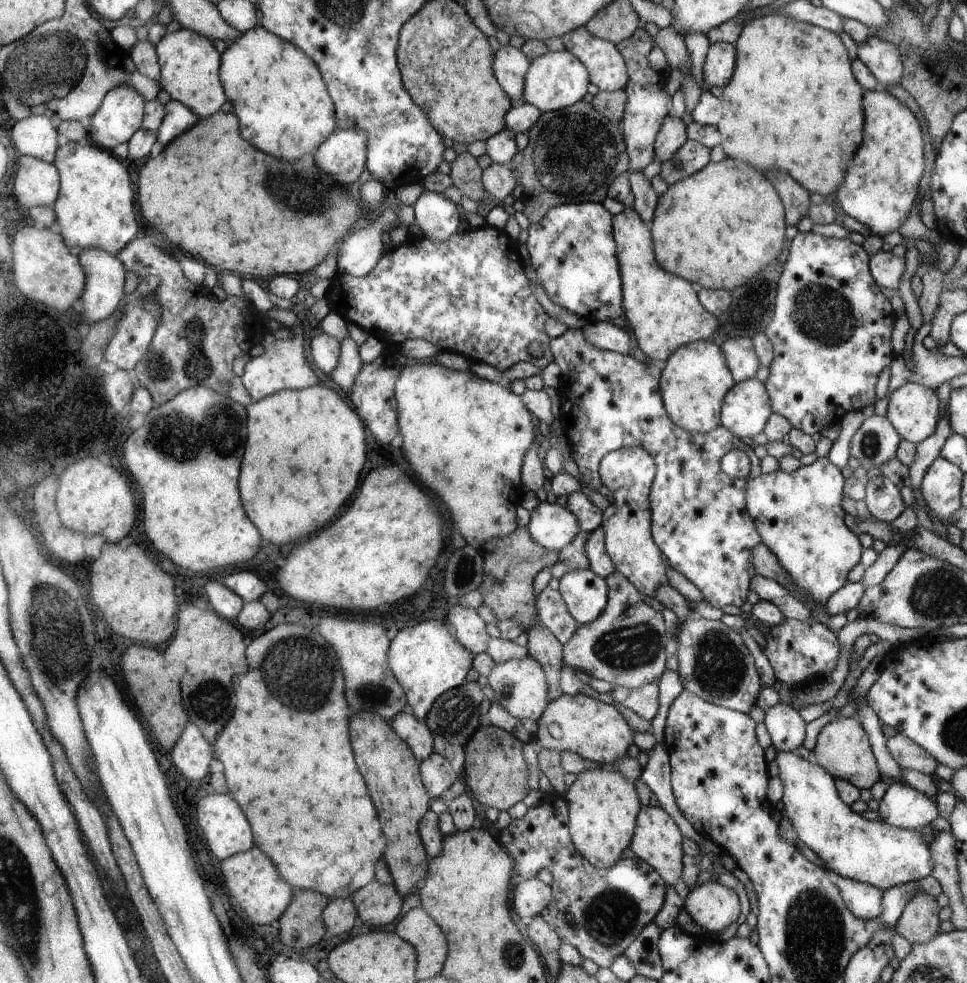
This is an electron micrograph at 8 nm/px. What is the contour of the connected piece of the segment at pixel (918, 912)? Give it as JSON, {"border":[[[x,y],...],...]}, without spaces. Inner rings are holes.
{"border":[[[918,891],[905,906],[893,930],[912,945],[927,943],[940,932],[939,910],[935,897]]]}

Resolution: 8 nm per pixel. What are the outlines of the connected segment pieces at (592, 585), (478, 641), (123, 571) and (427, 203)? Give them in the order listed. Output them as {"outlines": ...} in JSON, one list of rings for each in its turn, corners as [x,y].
{"outlines":[[[[590,567],[566,571],[559,578],[559,591],[580,625],[598,618],[610,602],[607,581]]],[[[457,603],[449,609],[447,617],[451,626],[454,626],[457,639],[468,650],[477,655],[486,653],[486,644],[488,644],[490,636],[486,632],[484,620],[478,616],[478,612],[474,608],[464,607]]],[[[103,544],[101,554],[90,566],[90,594],[112,632],[152,646],[168,642],[176,630],[174,578],[136,544],[126,548],[118,544]]],[[[422,190],[413,205],[416,224],[431,239],[447,241],[460,224],[458,206],[443,193]]]]}

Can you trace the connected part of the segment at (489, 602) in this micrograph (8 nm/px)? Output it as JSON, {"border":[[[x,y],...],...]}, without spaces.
{"border":[[[519,527],[512,535],[502,539],[492,539],[481,548],[483,556],[483,583],[477,588],[486,606],[491,608],[499,620],[516,619],[523,629],[529,629],[537,620],[533,580],[543,570],[551,568],[559,561],[557,550],[544,548],[535,541],[528,527]]]}

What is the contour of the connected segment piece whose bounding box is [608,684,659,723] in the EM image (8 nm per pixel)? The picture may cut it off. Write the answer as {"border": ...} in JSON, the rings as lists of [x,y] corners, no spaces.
{"border":[[[647,684],[637,689],[615,687],[614,692],[608,694],[615,700],[615,704],[626,706],[649,723],[659,711],[659,686],[657,684]]]}

